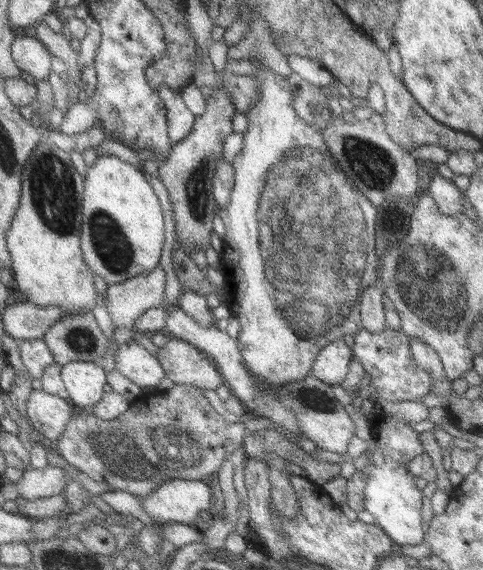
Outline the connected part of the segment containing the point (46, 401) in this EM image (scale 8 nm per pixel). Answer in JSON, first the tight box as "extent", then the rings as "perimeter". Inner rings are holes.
{"extent":[25,390,72,443],"perimeter":[[[31,390],[26,399],[25,417],[34,432],[54,443],[71,417],[72,406],[56,395]]]}

